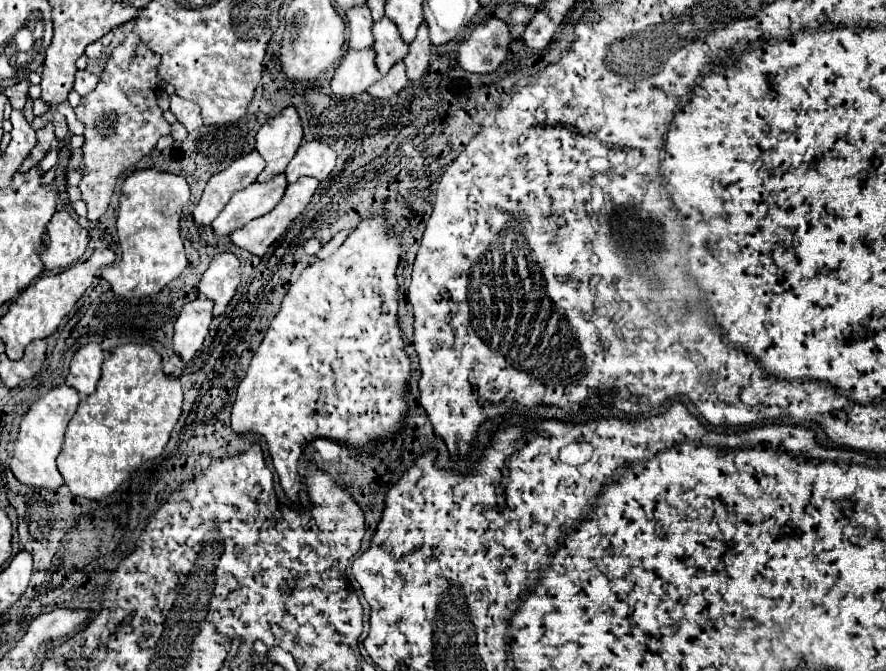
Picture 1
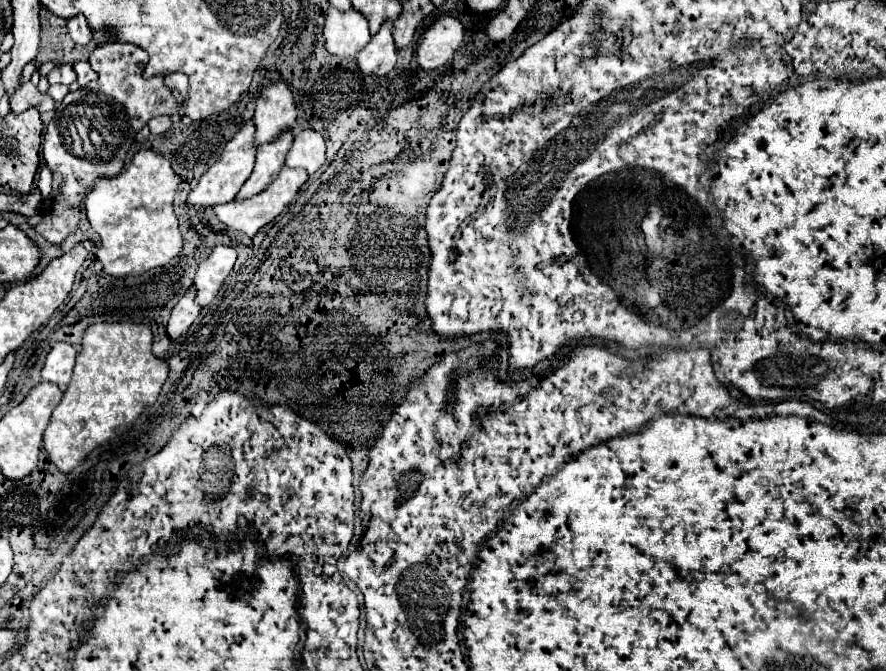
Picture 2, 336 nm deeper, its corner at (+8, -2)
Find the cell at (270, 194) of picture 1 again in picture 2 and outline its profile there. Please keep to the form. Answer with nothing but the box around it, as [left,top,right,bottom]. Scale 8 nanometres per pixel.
[235,132,293,200]

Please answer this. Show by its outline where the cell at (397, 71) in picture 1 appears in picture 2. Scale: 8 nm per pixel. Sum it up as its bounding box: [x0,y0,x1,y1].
[357,22,397,76]

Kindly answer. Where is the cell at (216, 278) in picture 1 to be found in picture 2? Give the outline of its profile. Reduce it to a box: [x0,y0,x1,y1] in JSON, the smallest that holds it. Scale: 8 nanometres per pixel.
[195,246,235,306]

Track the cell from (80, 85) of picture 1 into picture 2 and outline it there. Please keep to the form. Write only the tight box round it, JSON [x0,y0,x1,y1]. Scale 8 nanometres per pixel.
[75,60,97,86]

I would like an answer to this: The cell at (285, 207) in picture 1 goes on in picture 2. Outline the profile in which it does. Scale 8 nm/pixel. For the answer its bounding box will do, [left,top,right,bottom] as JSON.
[213,166,307,238]

